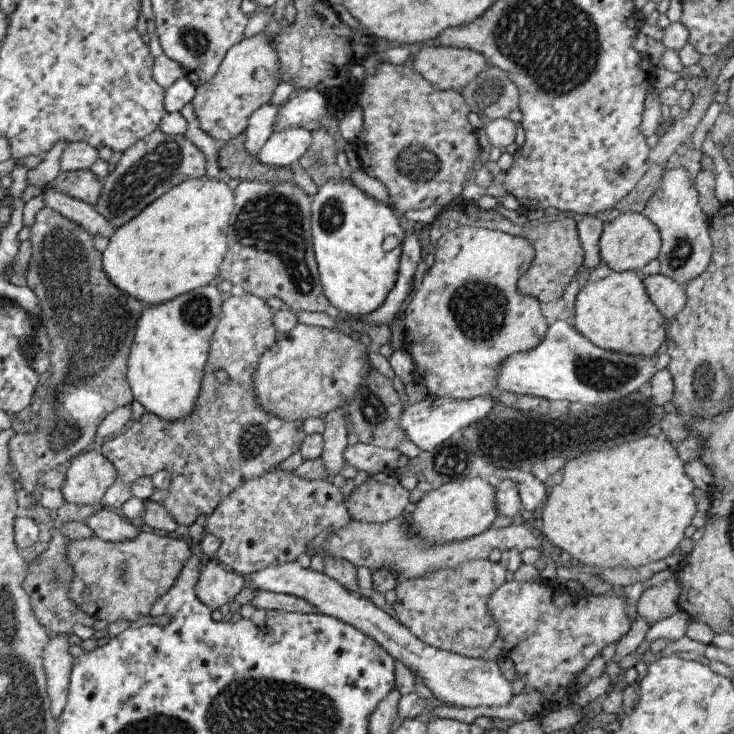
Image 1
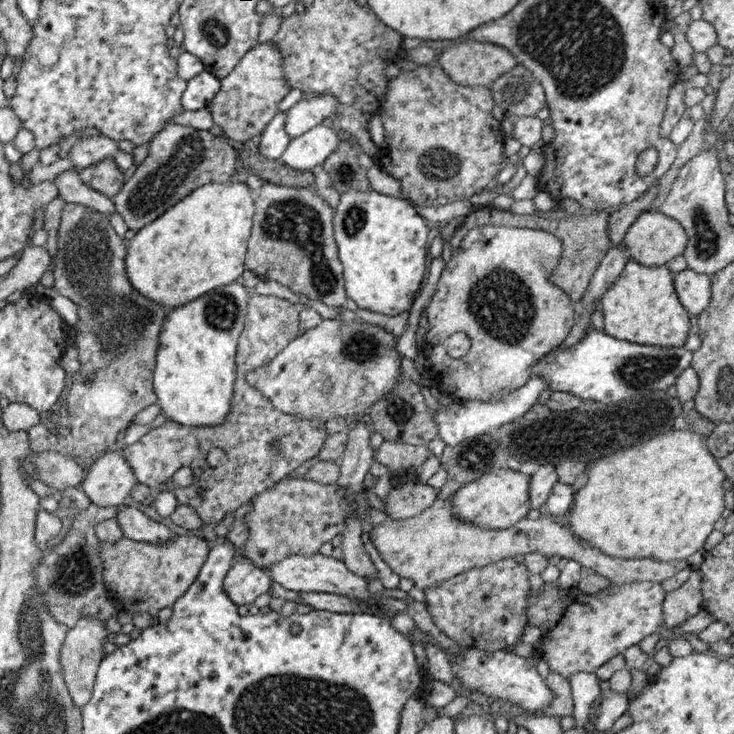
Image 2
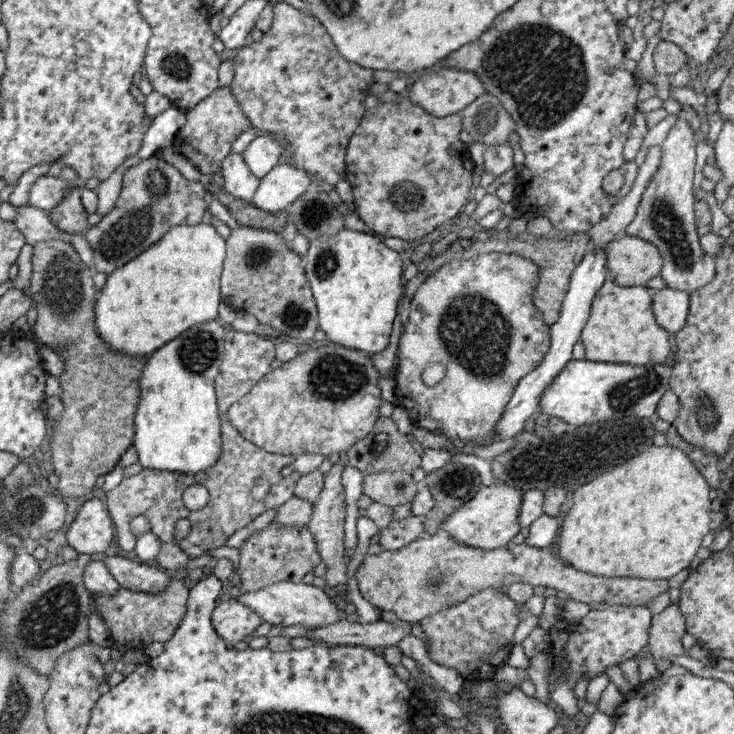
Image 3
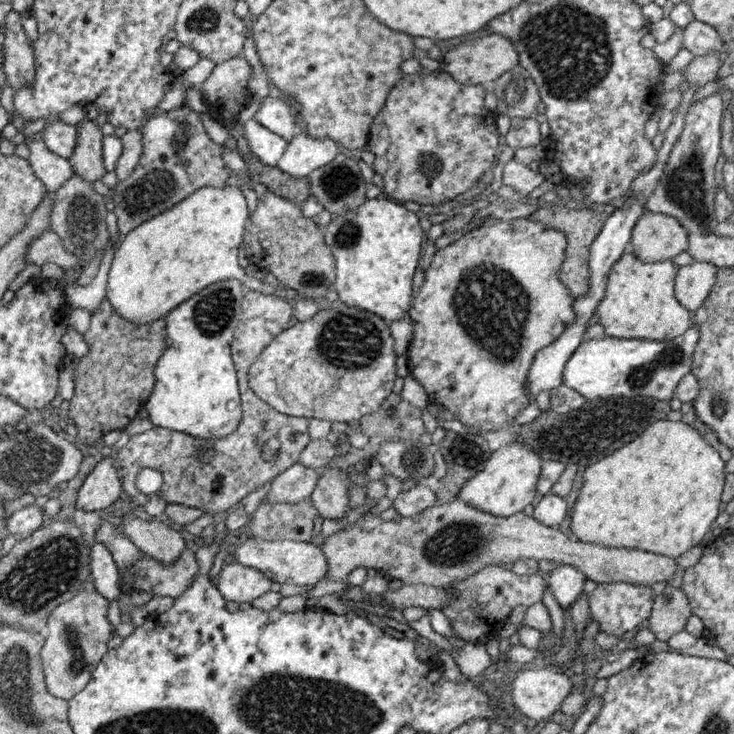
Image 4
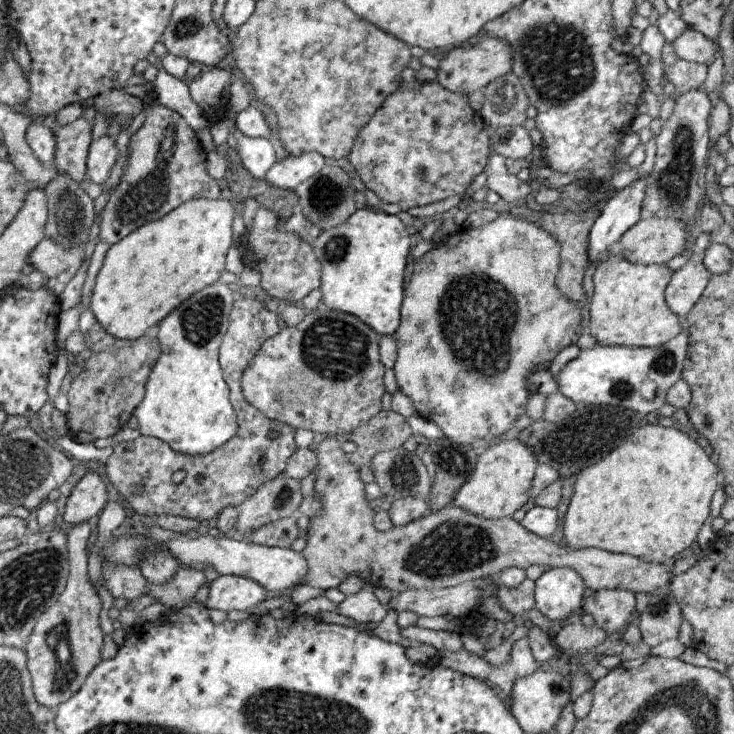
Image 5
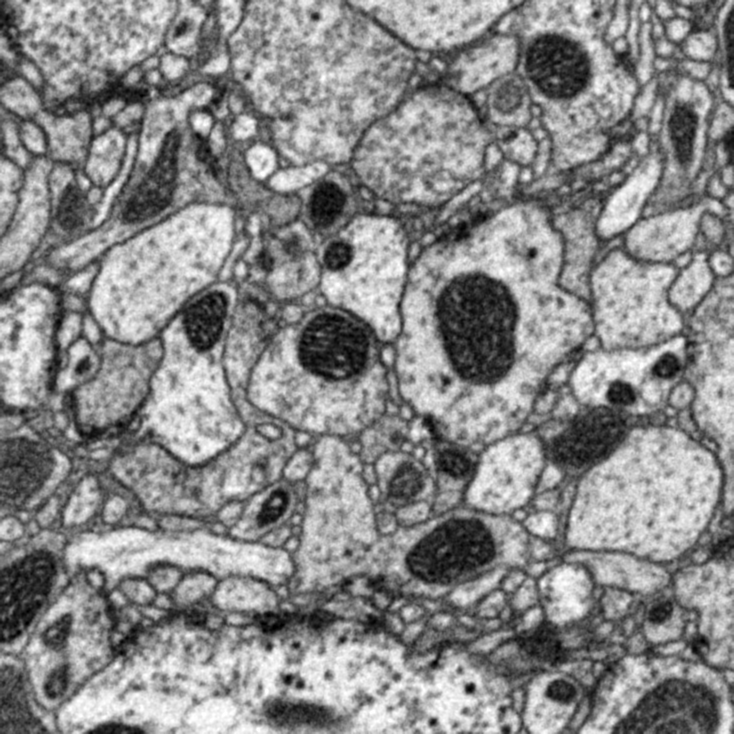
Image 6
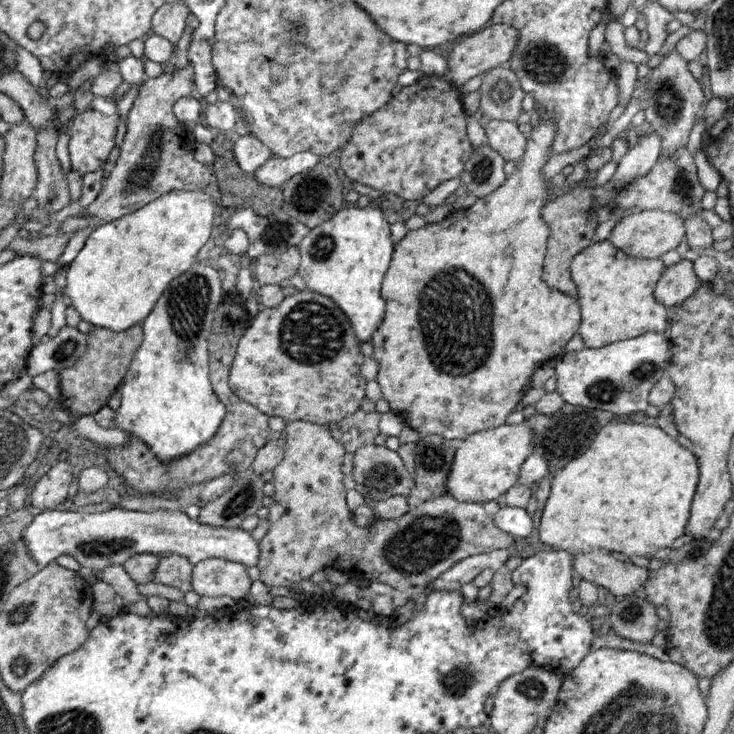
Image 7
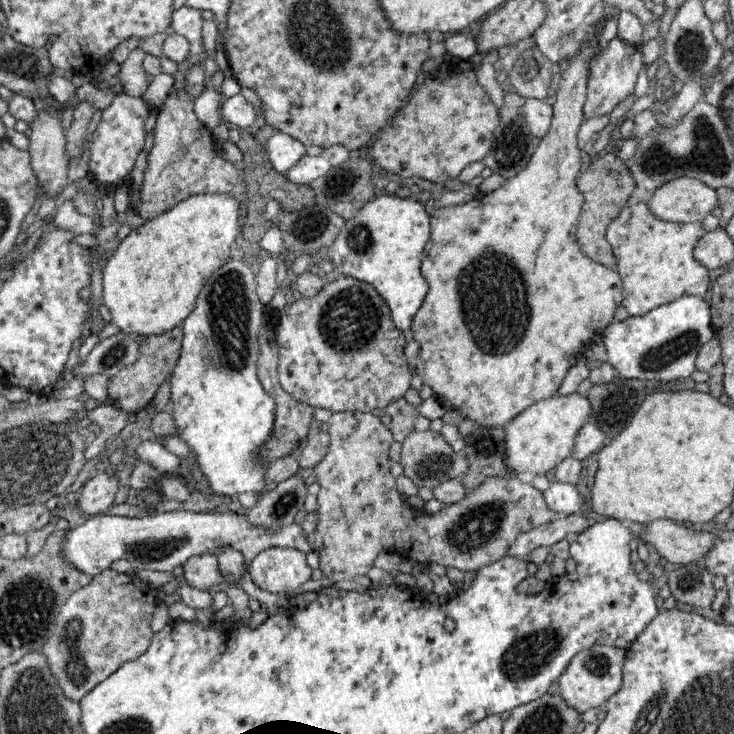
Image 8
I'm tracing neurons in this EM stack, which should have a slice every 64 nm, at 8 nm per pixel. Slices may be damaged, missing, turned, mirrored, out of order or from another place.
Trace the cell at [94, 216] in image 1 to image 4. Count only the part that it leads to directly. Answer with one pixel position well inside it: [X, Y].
[53, 172]

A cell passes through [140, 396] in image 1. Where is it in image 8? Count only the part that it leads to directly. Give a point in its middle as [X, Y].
[220, 411]

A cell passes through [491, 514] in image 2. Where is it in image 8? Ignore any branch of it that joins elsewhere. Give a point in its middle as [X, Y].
[541, 437]

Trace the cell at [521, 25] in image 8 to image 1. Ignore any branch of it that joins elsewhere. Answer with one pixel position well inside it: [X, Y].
[446, 69]

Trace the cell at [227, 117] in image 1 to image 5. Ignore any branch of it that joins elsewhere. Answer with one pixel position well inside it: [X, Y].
[211, 89]

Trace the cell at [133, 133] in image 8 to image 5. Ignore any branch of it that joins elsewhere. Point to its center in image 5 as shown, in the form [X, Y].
[103, 154]

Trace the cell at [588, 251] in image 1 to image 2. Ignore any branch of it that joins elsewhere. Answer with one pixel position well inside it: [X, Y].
[619, 222]

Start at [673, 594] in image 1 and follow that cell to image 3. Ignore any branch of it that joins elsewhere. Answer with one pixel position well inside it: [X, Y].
[667, 628]

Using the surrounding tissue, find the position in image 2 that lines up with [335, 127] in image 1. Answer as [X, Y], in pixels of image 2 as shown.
[357, 124]

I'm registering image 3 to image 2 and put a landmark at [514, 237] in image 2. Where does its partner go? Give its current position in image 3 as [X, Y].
[485, 264]

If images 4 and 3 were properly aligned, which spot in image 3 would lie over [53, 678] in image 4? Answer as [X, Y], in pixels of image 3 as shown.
[53, 727]

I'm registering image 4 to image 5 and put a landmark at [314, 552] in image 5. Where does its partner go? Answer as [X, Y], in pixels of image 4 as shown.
[326, 545]

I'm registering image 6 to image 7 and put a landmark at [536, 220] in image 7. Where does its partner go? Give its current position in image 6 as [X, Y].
[554, 226]

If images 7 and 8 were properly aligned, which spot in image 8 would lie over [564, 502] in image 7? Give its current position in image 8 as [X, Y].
[614, 473]

